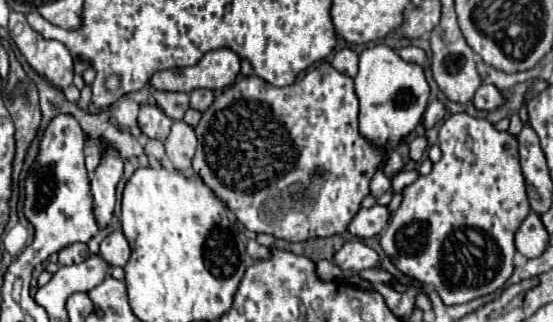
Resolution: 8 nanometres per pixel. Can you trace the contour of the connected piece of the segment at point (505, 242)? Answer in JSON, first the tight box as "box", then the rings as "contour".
{"box":[380,113,530,305],"contour":[[[456,113],[456,115],[450,115],[444,121],[444,125],[440,127],[438,141],[440,141],[440,149],[442,149],[442,159],[432,165],[432,171],[428,175],[420,175],[418,181],[414,181],[412,185],[408,185],[404,189],[404,201],[402,201],[400,209],[394,213],[394,217],[390,219],[386,231],[382,233],[380,245],[382,245],[384,253],[390,257],[390,261],[394,263],[394,267],[398,271],[402,271],[408,277],[414,277],[416,281],[420,281],[424,285],[434,285],[438,295],[442,297],[442,301],[446,305],[460,305],[460,303],[468,303],[468,301],[472,301],[476,297],[482,297],[482,295],[498,291],[510,279],[512,269],[514,269],[512,259],[514,259],[514,253],[516,253],[514,233],[516,233],[516,227],[524,221],[524,217],[530,213],[530,205],[528,205],[528,197],[526,197],[524,175],[522,175],[522,169],[520,169],[520,161],[518,161],[518,139],[516,139],[516,135],[510,135],[508,131],[498,131],[486,119],[470,117],[468,113]]]}

